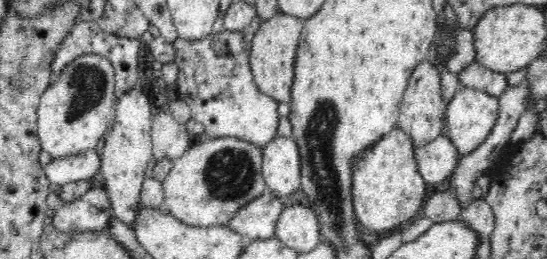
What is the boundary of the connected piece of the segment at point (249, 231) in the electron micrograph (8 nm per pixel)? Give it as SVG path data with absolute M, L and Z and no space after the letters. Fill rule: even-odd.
M270 191L249 202L229 222L229 229L243 235L248 241L268 240L275 237L277 218L285 208Z

